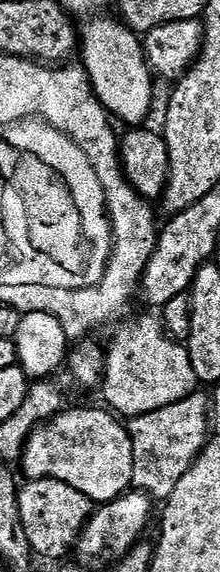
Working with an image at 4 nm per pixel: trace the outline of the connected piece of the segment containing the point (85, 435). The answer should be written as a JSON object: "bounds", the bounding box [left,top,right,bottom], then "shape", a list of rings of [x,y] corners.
{"bounds":[21,407,133,505],"shape":[[[69,407],[36,427],[27,439],[21,456],[25,477],[28,480],[65,481],[73,489],[85,493],[97,505],[109,503],[126,494],[133,475],[131,435],[110,410],[100,408]]]}

